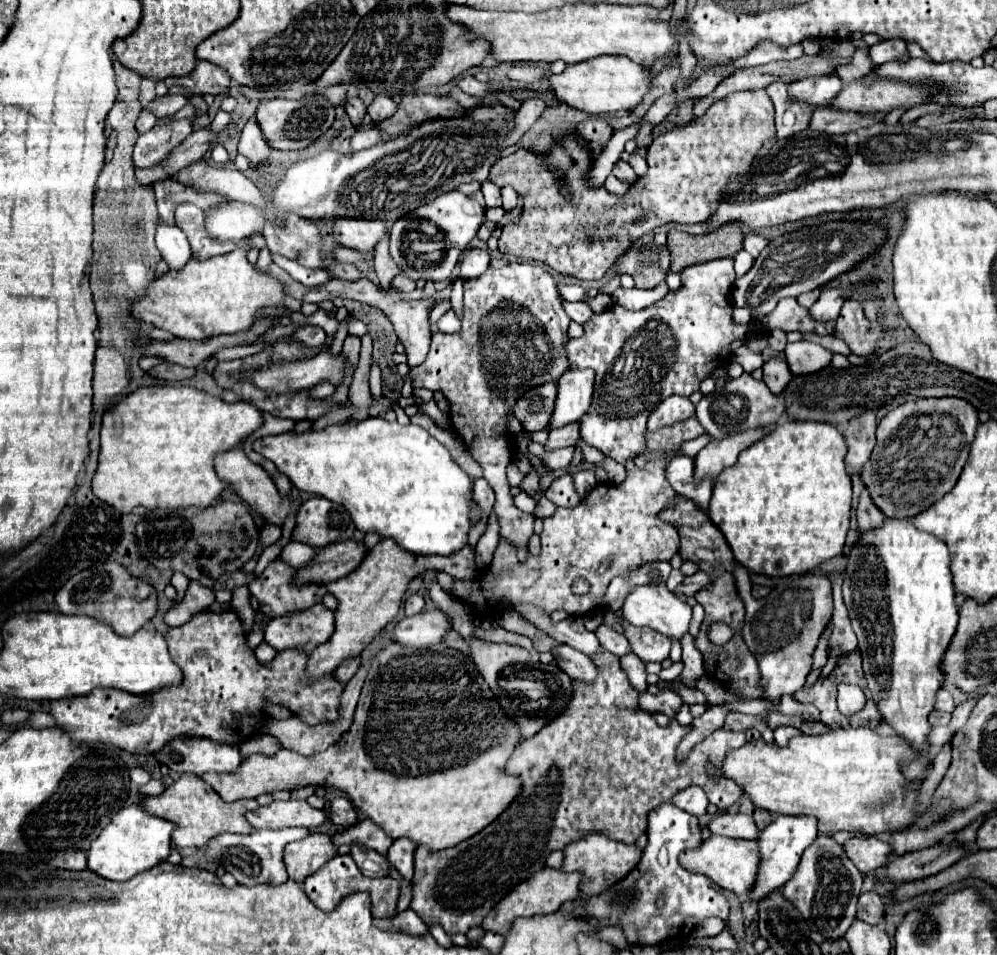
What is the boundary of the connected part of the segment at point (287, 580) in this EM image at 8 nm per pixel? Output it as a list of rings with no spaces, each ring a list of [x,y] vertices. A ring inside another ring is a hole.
[[[273,560],[251,584],[249,592],[259,602],[261,610],[269,616],[289,614],[289,610],[301,610],[305,606],[321,602],[327,594],[323,584],[307,584],[303,588],[291,586],[295,568],[281,560]]]

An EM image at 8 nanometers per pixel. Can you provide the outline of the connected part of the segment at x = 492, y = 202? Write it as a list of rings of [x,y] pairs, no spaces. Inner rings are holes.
[[[487,180],[487,182],[481,184],[481,192],[483,192],[485,202],[487,202],[489,208],[491,208],[491,206],[501,206],[501,192],[499,192],[499,186],[495,186],[491,180]]]

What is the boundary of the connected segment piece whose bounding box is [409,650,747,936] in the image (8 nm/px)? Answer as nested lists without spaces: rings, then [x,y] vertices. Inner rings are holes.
[[[605,650],[605,654],[597,654],[593,662],[597,662],[601,668],[601,678],[593,682],[593,686],[575,682],[577,694],[573,698],[573,706],[569,706],[569,710],[565,710],[557,722],[545,726],[541,734],[535,734],[533,738],[517,744],[513,750],[505,772],[521,778],[521,792],[509,804],[509,808],[487,828],[453,848],[439,850],[437,854],[429,854],[425,846],[415,850],[415,876],[411,880],[413,898],[409,908],[415,910],[427,926],[441,924],[443,930],[451,936],[467,934],[471,928],[481,926],[483,918],[493,910],[493,906],[519,882],[545,868],[545,860],[553,850],[563,850],[569,842],[575,842],[589,832],[603,832],[613,840],[633,844],[641,834],[647,832],[649,812],[665,802],[671,802],[675,794],[693,784],[701,786],[709,802],[715,804],[721,812],[745,794],[735,780],[725,778],[721,772],[725,756],[731,750],[747,744],[745,732],[727,732],[719,728],[703,742],[695,744],[685,760],[677,760],[679,742],[689,734],[689,728],[679,726],[677,720],[671,720],[669,726],[659,726],[651,714],[637,710],[637,692],[629,684],[615,654]],[[707,766],[713,768],[713,776],[709,776]]]

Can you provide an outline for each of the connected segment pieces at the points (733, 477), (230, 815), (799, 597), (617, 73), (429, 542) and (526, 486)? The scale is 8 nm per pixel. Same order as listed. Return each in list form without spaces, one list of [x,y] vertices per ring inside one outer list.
[[[777,422],[761,440],[739,454],[733,470],[723,470],[713,486],[711,522],[723,532],[737,562],[767,576],[789,576],[813,570],[843,550],[851,514],[851,478],[845,468],[845,436],[827,422]]]
[[[183,774],[177,782],[167,786],[165,792],[159,794],[159,796],[137,796],[137,804],[147,814],[159,816],[159,818],[169,820],[177,826],[175,832],[173,832],[173,838],[171,838],[177,848],[187,848],[187,846],[201,848],[201,846],[205,846],[205,842],[209,838],[213,838],[213,834],[219,834],[219,832],[249,834],[249,832],[253,832],[253,828],[243,818],[243,814],[247,810],[259,808],[259,804],[255,800],[237,800],[237,802],[231,802],[231,804],[223,802],[217,796],[217,792],[207,782],[197,778],[195,774]]]
[[[745,572],[745,578],[735,578],[735,584],[747,608],[743,638],[753,656],[757,658],[757,664],[761,664],[761,680],[759,680],[759,690],[763,692],[761,698],[771,704],[771,710],[763,716],[763,720],[771,730],[781,725],[792,725],[801,730],[801,722],[806,721],[801,721],[796,716],[781,714],[777,706],[783,696],[793,696],[795,692],[799,692],[805,684],[807,674],[811,672],[811,654],[817,646],[821,632],[829,624],[833,612],[831,582],[825,576],[815,576],[815,574],[791,576],[779,582],[769,596],[757,600],[751,596],[749,590],[751,580],[747,576],[749,574]]]
[[[597,56],[581,64],[567,66],[561,74],[549,78],[549,86],[555,90],[559,102],[565,102],[581,112],[589,114],[623,114],[639,106],[645,94],[651,90],[651,70],[639,66],[627,56]]]
[[[367,418],[355,426],[327,426],[319,432],[303,432],[303,434],[295,434],[295,432],[287,432],[287,434],[277,434],[277,436],[263,436],[259,440],[253,442],[253,450],[259,452],[261,456],[265,456],[267,460],[271,460],[283,474],[289,476],[289,480],[303,492],[309,492],[309,494],[321,494],[333,502],[341,502],[355,526],[361,530],[361,532],[379,532],[381,538],[391,538],[395,540],[403,550],[411,552],[411,554],[417,554],[417,556],[453,556],[457,554],[465,544],[467,544],[467,532],[471,530],[471,514],[473,514],[473,478],[453,460],[451,452],[439,442],[435,440],[433,436],[427,434],[427,430],[423,430],[421,426],[415,426],[415,424],[407,424],[407,426],[401,426],[397,422],[385,422],[383,418]]]
[[[531,470],[529,474],[527,474],[527,478],[525,478],[525,482],[521,484],[521,488],[529,494],[529,496],[533,496],[533,492],[537,492],[539,490],[539,472],[537,470]]]

